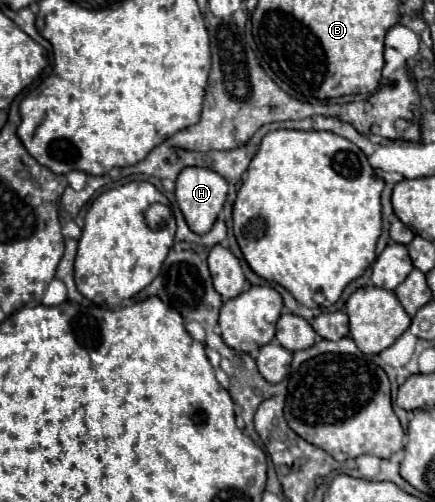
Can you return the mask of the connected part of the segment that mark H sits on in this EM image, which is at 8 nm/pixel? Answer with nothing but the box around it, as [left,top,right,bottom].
[176,168,228,234]

